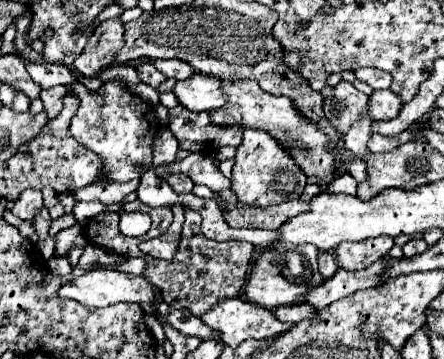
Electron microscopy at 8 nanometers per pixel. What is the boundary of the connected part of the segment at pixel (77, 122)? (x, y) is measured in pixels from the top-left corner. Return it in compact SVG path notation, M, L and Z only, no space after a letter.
M26 63L30 77L42 85L72 85L74 93L80 97L78 115L72 117L70 133L74 139L96 153L102 159L102 181L78 189L74 195L76 201L100 201L100 203L118 203L128 193L138 189L140 177L152 167L152 139L158 131L158 119L154 117L154 107L142 101L138 95L130 93L118 81L108 81L102 85L102 97L98 93L86 91L86 87L74 79L74 71L68 67L52 63Z

